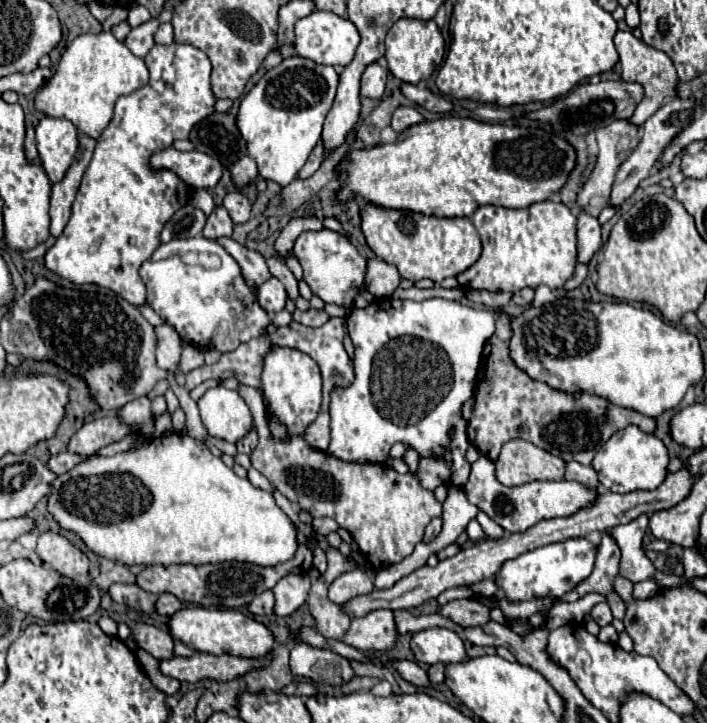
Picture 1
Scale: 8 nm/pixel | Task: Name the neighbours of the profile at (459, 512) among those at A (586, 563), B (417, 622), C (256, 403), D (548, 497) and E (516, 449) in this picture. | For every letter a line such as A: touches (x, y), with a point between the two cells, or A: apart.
A: apart
B: apart
C: touches (441, 508)
D: touches (468, 500)
E: apart

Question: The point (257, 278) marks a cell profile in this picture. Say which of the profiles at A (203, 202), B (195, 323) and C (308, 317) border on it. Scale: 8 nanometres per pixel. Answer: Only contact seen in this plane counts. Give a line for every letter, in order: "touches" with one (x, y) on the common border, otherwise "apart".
A: apart
B: touches (237, 262)
C: apart

